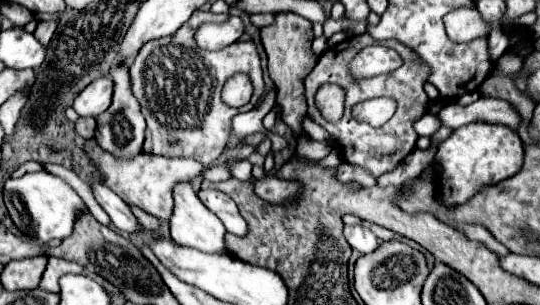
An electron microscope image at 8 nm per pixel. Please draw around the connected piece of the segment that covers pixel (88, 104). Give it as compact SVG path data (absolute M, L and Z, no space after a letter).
M111 77L95 79L77 95L73 109L81 117L97 117L109 107L111 95L113 95L113 79Z

